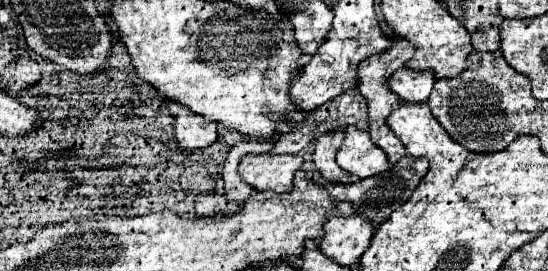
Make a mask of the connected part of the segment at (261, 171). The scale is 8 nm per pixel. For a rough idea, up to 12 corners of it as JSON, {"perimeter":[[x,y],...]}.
{"perimeter":[[244,156],[238,172],[258,192],[290,192],[302,158]]}

